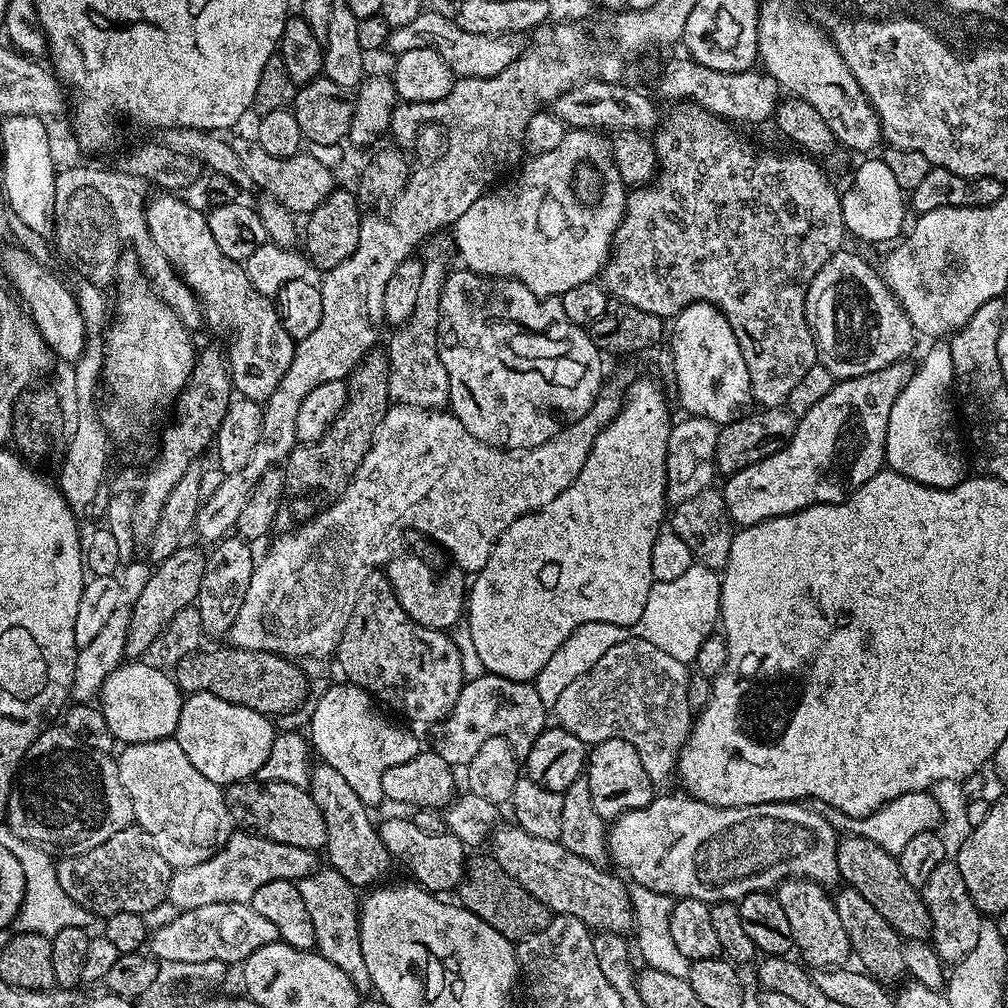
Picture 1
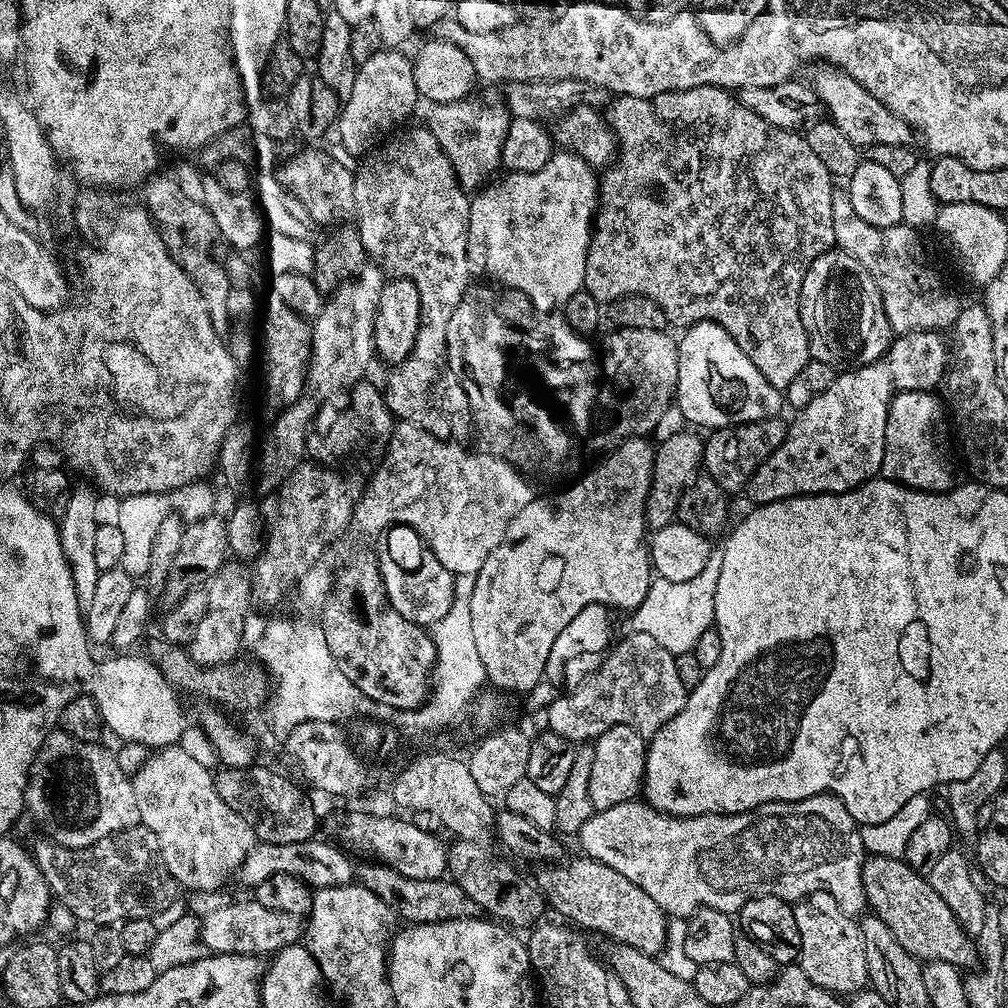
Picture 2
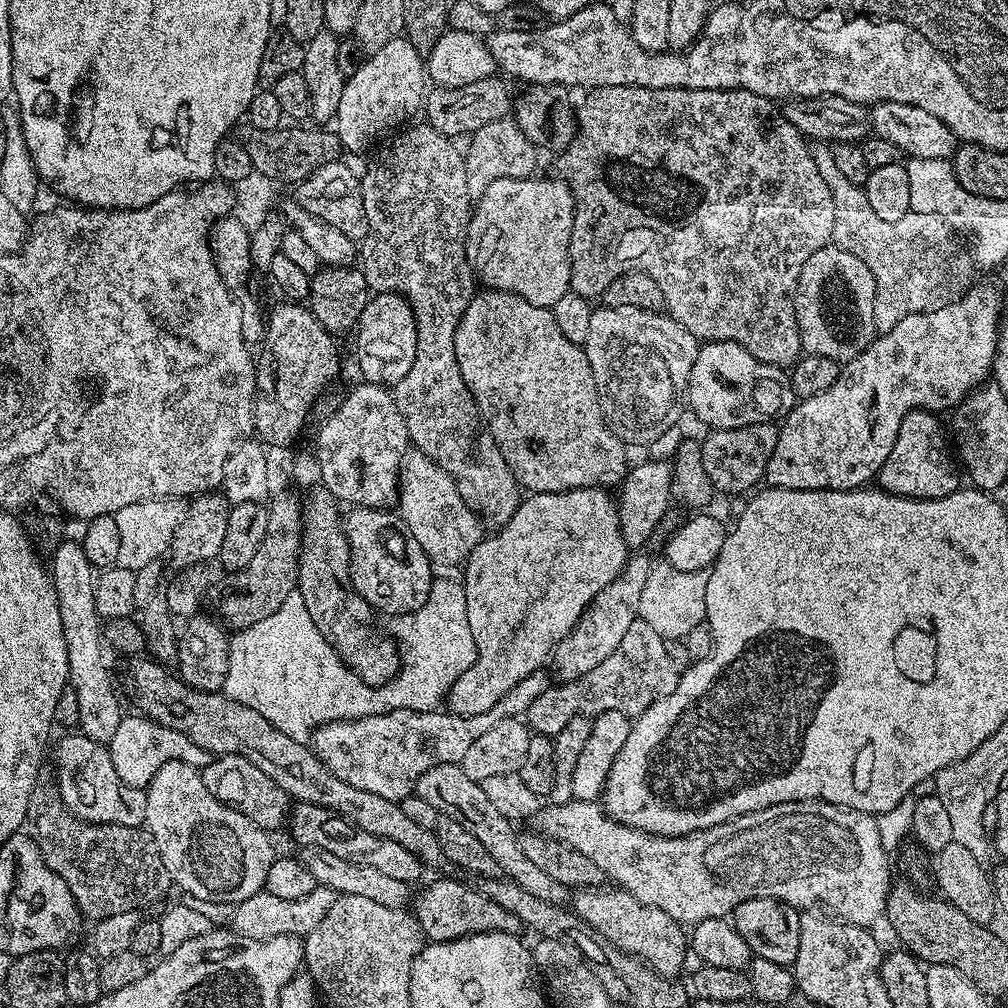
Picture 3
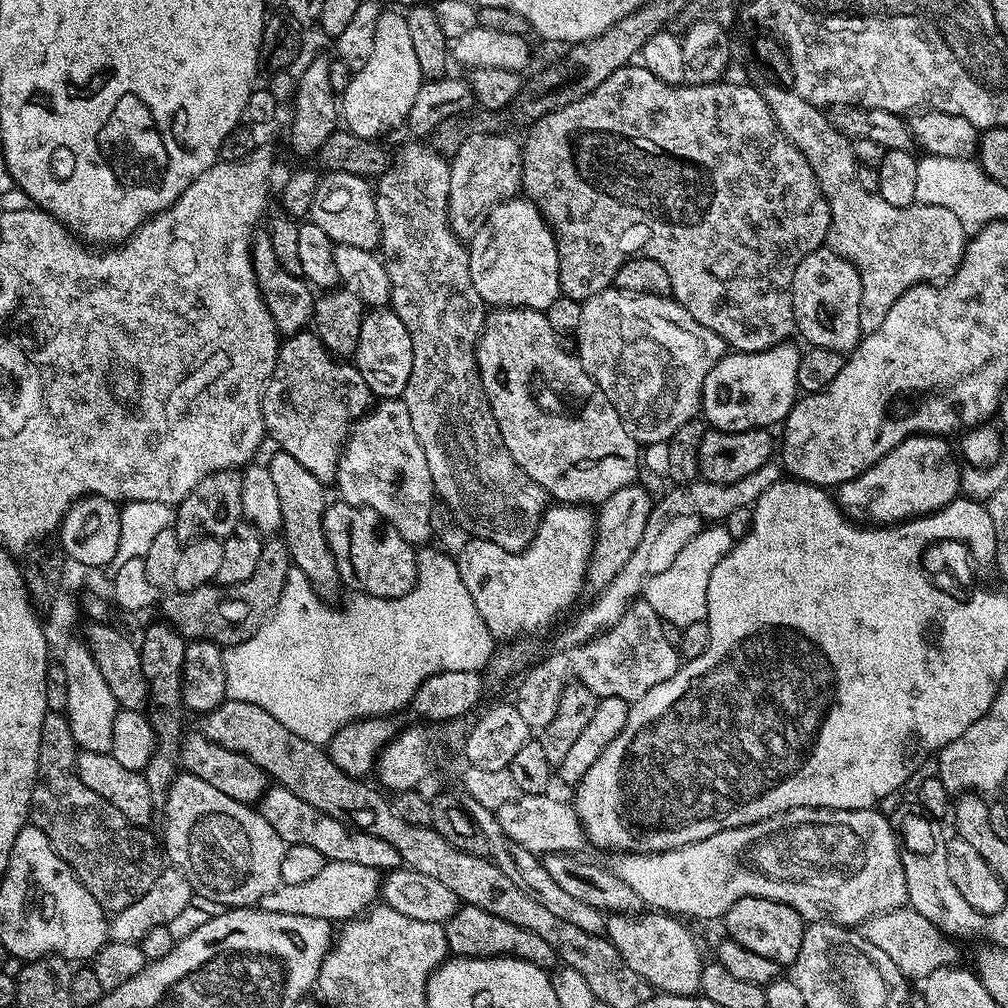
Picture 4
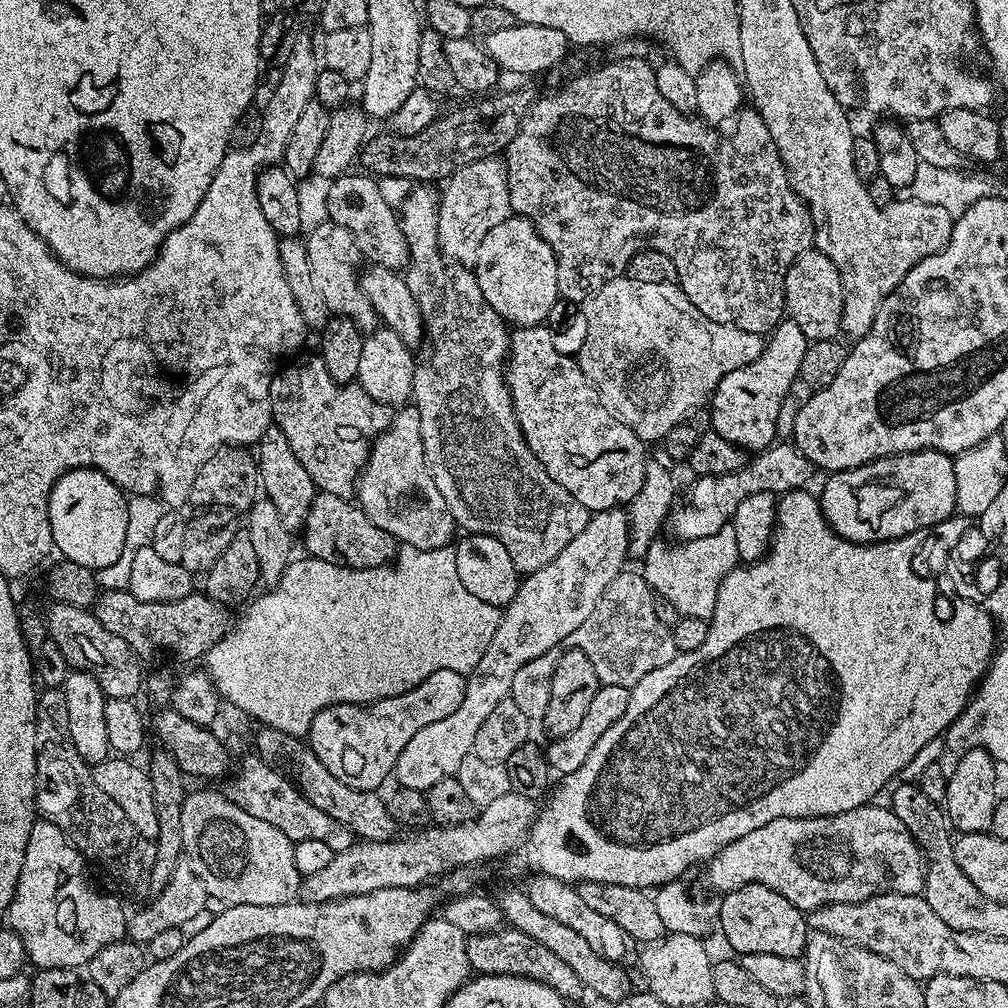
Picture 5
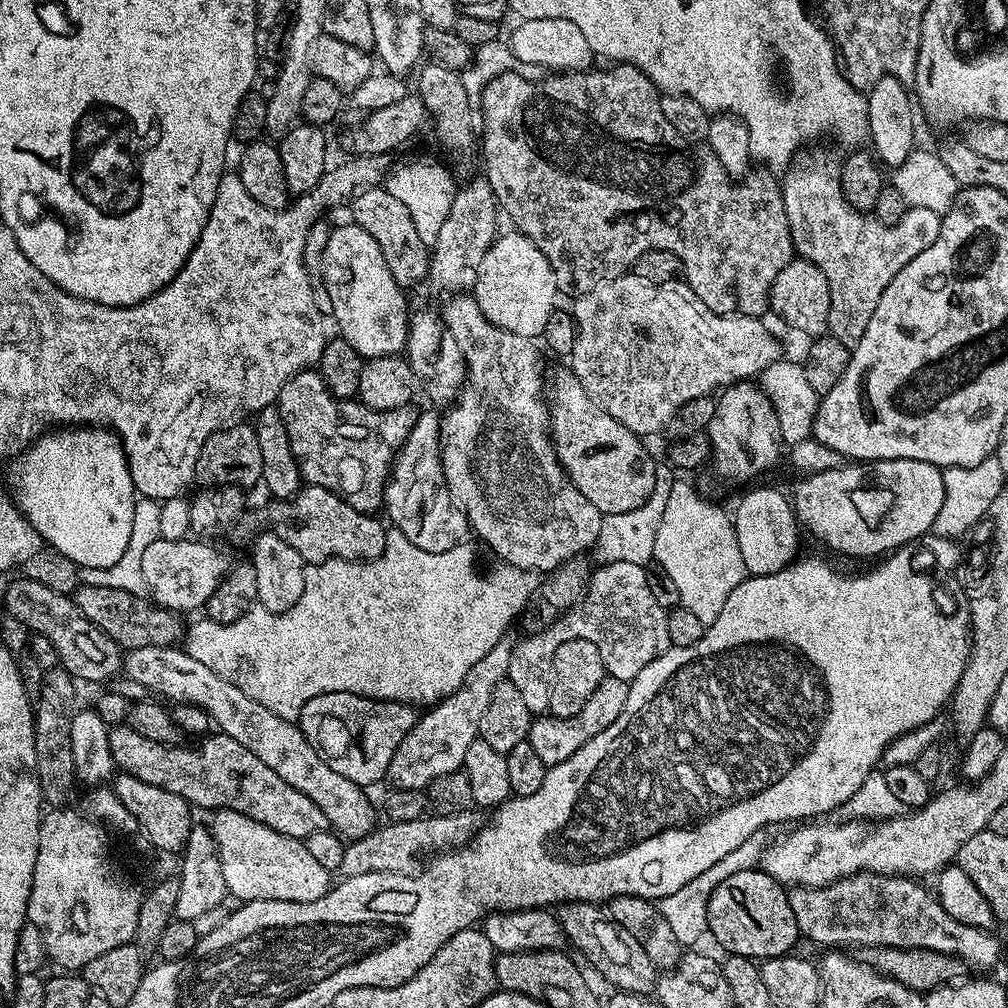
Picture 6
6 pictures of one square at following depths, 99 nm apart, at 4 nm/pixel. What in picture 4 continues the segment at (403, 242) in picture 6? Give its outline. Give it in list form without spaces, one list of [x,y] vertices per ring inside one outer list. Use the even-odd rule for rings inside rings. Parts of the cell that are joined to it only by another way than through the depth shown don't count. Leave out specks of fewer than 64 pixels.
[[[328,172],[321,175],[313,194],[310,220],[326,230],[333,245],[358,246],[371,252],[380,243],[380,227],[376,221],[376,193],[373,185],[362,176],[349,172]]]

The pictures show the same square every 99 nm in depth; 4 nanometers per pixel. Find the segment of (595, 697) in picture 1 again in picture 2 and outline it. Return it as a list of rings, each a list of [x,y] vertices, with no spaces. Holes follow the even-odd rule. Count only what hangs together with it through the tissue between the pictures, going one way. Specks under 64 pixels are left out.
[[[629,631],[627,635],[578,687],[565,691],[565,696],[556,701],[553,699],[547,705],[547,731],[562,734],[562,738],[573,742],[592,742],[610,730],[610,726],[625,724],[636,728],[641,736],[651,738],[678,714],[678,710],[682,710],[689,689],[686,684],[684,688],[680,668],[676,665],[677,657],[668,652],[666,646],[658,646],[650,634]]]

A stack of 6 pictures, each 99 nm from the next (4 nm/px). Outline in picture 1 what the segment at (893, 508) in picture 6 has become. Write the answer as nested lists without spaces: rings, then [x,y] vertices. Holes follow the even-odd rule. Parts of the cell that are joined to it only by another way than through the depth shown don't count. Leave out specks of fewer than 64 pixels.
[[[948,342],[933,344],[936,345],[925,354],[920,368],[918,364],[913,371],[902,394],[894,398],[894,406],[890,406],[884,458],[887,467],[893,472],[902,474],[922,486],[950,490],[966,479],[966,472],[964,472],[966,444],[962,439],[961,429],[960,432],[956,429],[958,412],[953,400],[956,375],[952,345]]]

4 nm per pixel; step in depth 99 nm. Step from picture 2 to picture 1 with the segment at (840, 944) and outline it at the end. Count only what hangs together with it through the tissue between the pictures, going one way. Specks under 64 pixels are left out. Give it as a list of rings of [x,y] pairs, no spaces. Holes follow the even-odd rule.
[[[785,880],[783,884],[775,889],[774,895],[776,901],[782,906],[782,911],[785,912],[786,918],[790,921],[790,930],[792,931],[792,943],[795,951],[800,951],[799,959],[805,965],[811,966],[813,969],[819,970],[822,968],[831,968],[833,966],[844,966],[849,962],[853,955],[852,947],[850,946],[850,938],[846,934],[845,927],[842,926],[842,921],[838,918],[838,912],[831,895],[827,896],[825,885],[815,884],[813,880]]]

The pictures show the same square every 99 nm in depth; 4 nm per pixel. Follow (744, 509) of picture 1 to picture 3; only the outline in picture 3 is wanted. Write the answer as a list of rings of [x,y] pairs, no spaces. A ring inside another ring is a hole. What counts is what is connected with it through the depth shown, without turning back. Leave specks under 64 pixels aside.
[[[976,282],[964,293],[964,297],[961,300],[955,300],[952,304],[935,308],[933,312],[910,314],[906,318],[902,318],[902,322],[898,322],[898,326],[894,326],[894,330],[879,333],[869,348],[862,350],[862,354],[858,354],[841,367],[838,374],[838,382],[834,382],[834,386],[830,386],[830,390],[825,390],[823,394],[814,394],[814,398],[806,398],[793,404],[791,410],[788,411],[788,415],[783,417],[782,423],[779,425],[778,446],[774,446],[774,454],[770,454],[770,462],[764,471],[764,480],[767,487],[785,488],[786,490],[838,490],[839,492],[851,492],[853,488],[862,488],[869,482],[875,481],[879,477],[880,468],[886,462],[886,458],[890,458],[890,450],[894,450],[894,442],[898,438],[898,430],[902,426],[902,418],[906,418],[906,414],[917,410],[935,412],[937,414],[944,414],[944,411],[947,413],[949,410],[955,409],[957,404],[961,404],[974,389],[979,387],[989,377],[992,371],[992,363],[996,357],[996,343],[1000,340],[1001,315],[999,290],[992,284]]]

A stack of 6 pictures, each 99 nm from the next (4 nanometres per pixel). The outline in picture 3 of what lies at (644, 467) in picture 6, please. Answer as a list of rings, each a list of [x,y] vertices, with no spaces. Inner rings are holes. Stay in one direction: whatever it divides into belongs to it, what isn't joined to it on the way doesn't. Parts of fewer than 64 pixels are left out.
[[[477,291],[458,322],[458,330],[454,338],[454,354],[458,362],[458,370],[470,390],[470,394],[476,400],[480,417],[484,420],[484,426],[494,438],[498,450],[502,450],[502,458],[506,458],[506,462],[515,474],[516,481],[519,482],[521,489],[532,494],[538,492],[569,492],[575,488],[603,488],[608,490],[619,485],[627,476],[630,467],[627,452],[629,449],[626,447],[625,441],[613,431],[606,419],[606,412],[602,407],[602,396],[594,382],[590,362],[586,358],[581,345],[570,342],[570,338],[564,337],[558,322],[554,322],[554,314],[551,308],[534,306],[530,302],[526,302],[526,298],[522,298],[513,292]]]

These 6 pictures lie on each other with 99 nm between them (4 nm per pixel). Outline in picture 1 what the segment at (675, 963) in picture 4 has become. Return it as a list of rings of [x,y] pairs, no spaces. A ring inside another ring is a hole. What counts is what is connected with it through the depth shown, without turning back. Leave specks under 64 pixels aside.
[[[509,822],[505,828],[504,825],[497,827],[490,837],[491,844],[490,855],[498,862],[498,866],[502,866],[502,870],[506,870],[506,874],[510,874],[510,878],[514,878],[518,886],[522,886],[522,890],[534,894],[538,902],[548,905],[555,915],[578,918],[578,922],[582,922],[596,932],[628,934],[633,931],[633,907],[629,896],[629,885],[615,871],[608,872],[607,867],[600,867],[578,857],[577,854],[572,854],[560,844],[559,840],[534,838],[534,834],[526,834],[526,830],[522,830],[512,822]]]

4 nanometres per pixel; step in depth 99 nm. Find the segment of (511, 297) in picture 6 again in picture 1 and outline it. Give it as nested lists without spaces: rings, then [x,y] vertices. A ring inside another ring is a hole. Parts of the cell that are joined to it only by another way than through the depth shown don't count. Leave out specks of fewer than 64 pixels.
[[[592,130],[565,131],[562,142],[558,142],[558,146],[554,146],[554,150],[546,150],[528,158],[532,160],[525,159],[522,167],[515,173],[517,176],[509,184],[501,183],[480,196],[478,202],[474,202],[474,206],[470,206],[470,210],[466,210],[466,214],[462,214],[462,218],[458,218],[454,225],[454,231],[456,231],[454,248],[456,244],[457,250],[460,251],[460,260],[464,263],[461,265],[467,271],[477,272],[480,276],[522,282],[522,286],[526,286],[526,290],[530,290],[541,298],[559,298],[564,295],[566,290],[571,290],[573,286],[579,286],[581,282],[596,280],[601,275],[604,265],[608,263],[608,258],[612,251],[612,236],[615,235],[616,228],[624,217],[624,207],[628,201],[629,193],[616,161],[612,158],[612,149],[609,141],[605,137],[603,140],[600,136],[603,135],[597,134]]]

